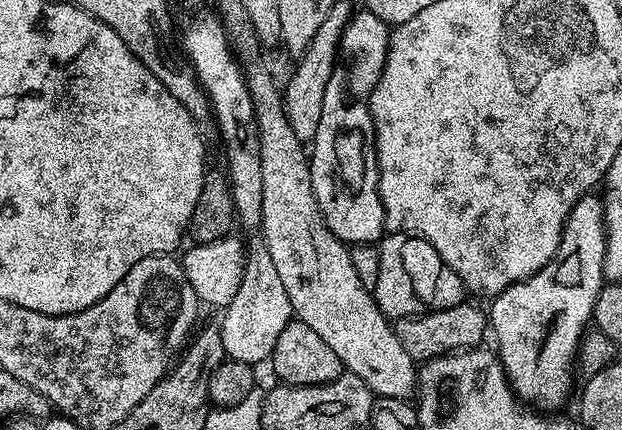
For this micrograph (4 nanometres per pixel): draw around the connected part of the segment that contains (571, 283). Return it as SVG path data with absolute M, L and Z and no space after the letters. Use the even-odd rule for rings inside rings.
M597 195L581 196L572 214L562 227L562 241L556 254L539 272L534 272L521 284L508 286L489 301L488 324L492 336L498 339L496 355L510 379L515 396L535 410L558 410L570 396L570 383L576 380L576 353L583 332L587 331L594 315L596 298L604 287L604 250L606 223L602 217L602 202Z

